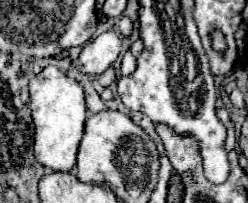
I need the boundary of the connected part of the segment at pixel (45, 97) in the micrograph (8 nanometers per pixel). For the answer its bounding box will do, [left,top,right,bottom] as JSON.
[30,66,86,172]

